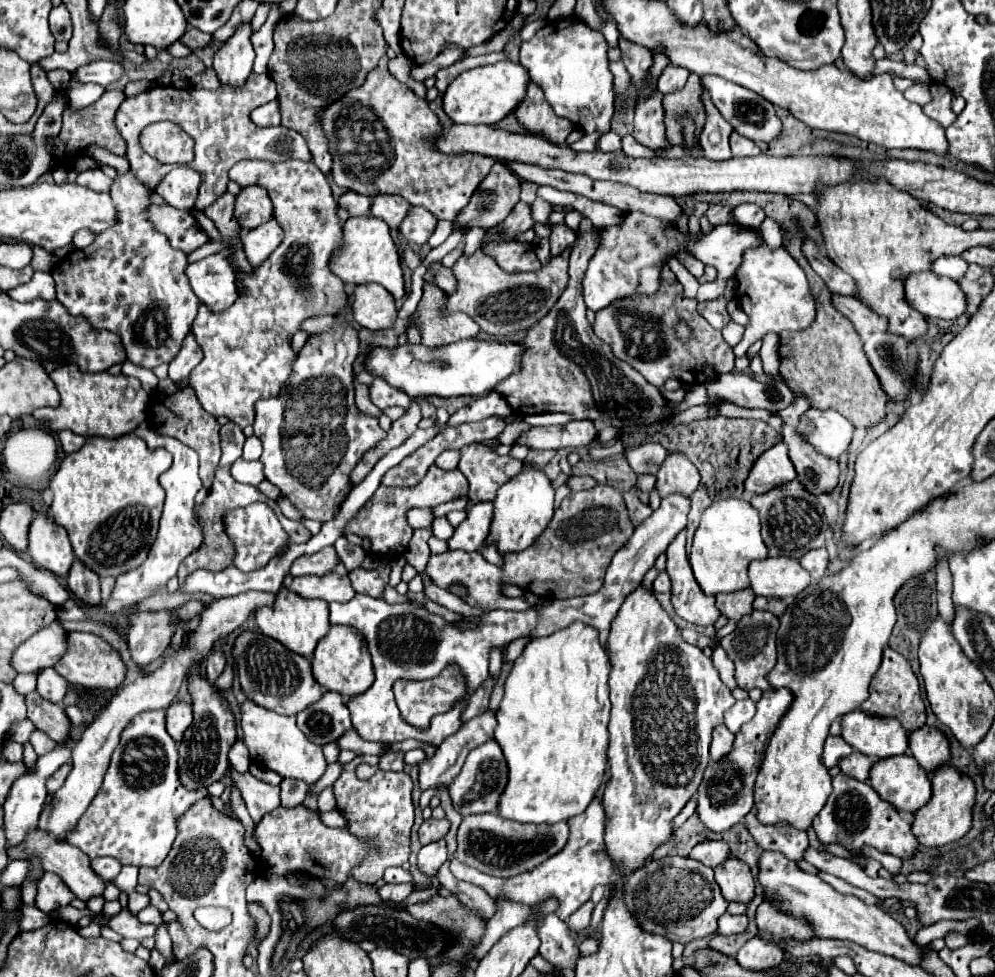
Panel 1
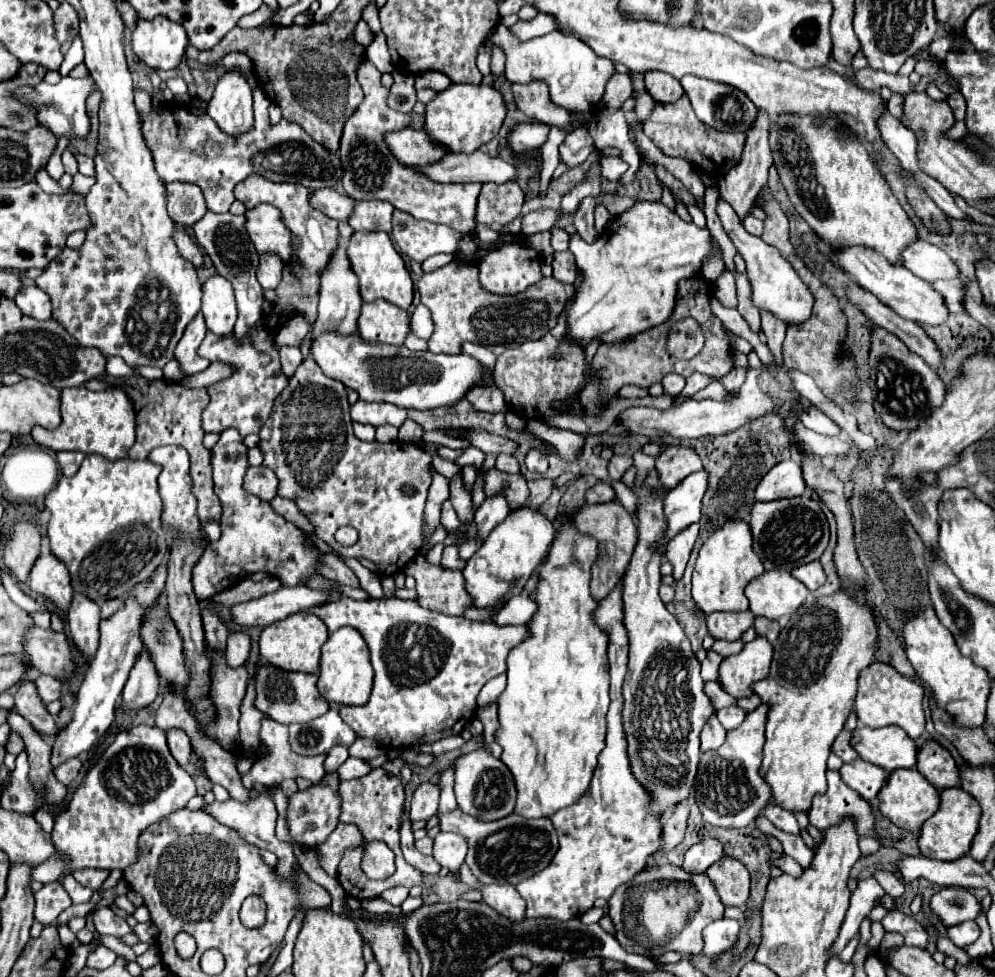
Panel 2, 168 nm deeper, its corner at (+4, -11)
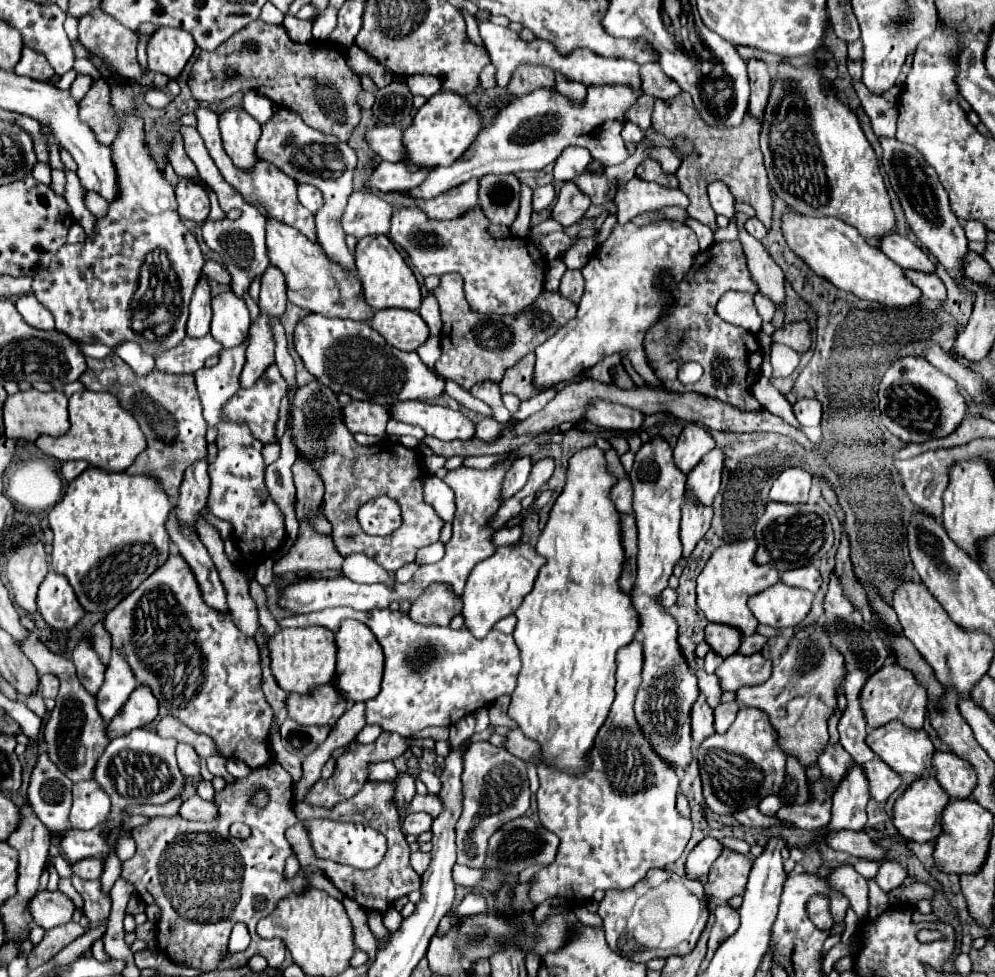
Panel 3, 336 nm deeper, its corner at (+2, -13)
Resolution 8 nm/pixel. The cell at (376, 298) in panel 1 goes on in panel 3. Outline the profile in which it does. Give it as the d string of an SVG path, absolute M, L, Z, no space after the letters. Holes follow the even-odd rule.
M380 309L374 311L370 325L386 339L386 343L392 343L392 347L398 347L400 351L416 351L428 337L428 325L418 311Z

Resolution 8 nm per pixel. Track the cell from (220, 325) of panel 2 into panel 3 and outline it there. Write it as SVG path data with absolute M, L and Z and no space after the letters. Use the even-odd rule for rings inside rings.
M228 291L212 297L212 311L214 315L210 335L226 349L240 345L246 339L250 327L250 315L246 303L236 299L236 295Z

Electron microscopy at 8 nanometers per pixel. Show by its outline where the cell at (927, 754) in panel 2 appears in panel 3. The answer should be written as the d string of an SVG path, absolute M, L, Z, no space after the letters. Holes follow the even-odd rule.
M936 751L932 767L936 771L936 781L950 795L950 799L970 797L972 787L976 785L976 773L968 761L960 761L956 755L946 751Z

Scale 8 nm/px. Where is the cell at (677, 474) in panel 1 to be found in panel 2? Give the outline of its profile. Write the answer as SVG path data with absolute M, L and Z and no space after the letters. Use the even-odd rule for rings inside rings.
M666 447L656 457L656 469L664 487L674 489L684 477L702 469L702 459L694 447Z

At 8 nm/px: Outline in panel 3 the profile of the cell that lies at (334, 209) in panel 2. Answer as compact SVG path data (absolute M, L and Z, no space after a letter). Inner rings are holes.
M298 185L298 199L312 213L316 213L324 205L322 193L316 191L316 187L312 187L312 185Z

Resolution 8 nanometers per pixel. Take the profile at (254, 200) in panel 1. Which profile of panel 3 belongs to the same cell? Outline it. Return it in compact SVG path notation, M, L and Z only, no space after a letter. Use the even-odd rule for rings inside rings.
M268 219L266 245L270 263L278 267L286 277L290 303L310 313L320 313L324 317L344 317L344 319L350 317L356 321L372 319L374 309L368 307L368 303L364 303L364 299L360 297L360 281L354 275L348 275L336 263L328 261L318 243L312 243L300 231L282 221Z

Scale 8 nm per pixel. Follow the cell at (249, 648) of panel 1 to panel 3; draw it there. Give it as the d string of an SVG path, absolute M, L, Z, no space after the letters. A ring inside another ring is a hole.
M320 685L306 695L288 693L286 697L288 717L300 725L334 725L344 709L346 701L332 685Z

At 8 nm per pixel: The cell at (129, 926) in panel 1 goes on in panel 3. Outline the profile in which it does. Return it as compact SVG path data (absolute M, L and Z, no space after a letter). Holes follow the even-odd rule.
M72 875L72 885L84 899L84 915L88 917L90 923L96 923L100 919L108 919L110 899L106 895L102 895L100 881L86 881L86 879Z

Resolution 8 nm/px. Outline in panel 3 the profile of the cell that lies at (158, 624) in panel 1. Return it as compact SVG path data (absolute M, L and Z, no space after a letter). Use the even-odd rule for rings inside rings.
M138 685L128 701L122 705L120 713L112 719L112 723L106 727L108 739L126 735L128 731L136 729L136 727L144 727L150 721L154 721L154 717L158 715L158 703L156 697L152 695L148 685Z

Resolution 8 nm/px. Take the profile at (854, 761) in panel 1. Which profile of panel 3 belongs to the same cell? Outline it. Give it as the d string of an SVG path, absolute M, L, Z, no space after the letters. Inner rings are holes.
M872 759L860 767L868 779L870 797L876 801L886 801L902 783L900 775L896 775L882 759Z

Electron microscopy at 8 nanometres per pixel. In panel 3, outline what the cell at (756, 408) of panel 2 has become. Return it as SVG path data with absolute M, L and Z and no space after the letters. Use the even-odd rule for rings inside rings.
M598 401L592 407L588 407L588 413L584 413L584 419L588 419L590 423L594 423L598 427L616 429L616 431L636 431L638 433L644 427L646 415L632 409L632 407Z

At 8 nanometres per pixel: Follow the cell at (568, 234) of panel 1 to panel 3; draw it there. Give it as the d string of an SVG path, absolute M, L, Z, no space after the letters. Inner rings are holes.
M566 271L562 281L560 281L560 295L578 303L580 301L580 295L584 291L584 277L580 271Z

